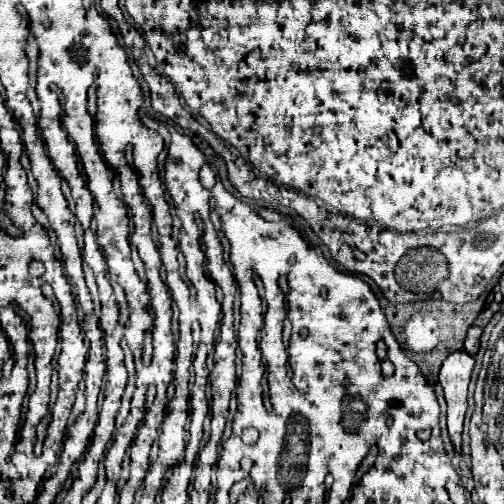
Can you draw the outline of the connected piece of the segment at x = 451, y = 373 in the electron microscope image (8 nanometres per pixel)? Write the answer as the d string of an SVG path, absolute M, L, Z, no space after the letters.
M466 350L452 352L440 368L440 384L444 388L448 404L448 434L458 452L460 452L462 422L466 414L466 390L472 368L474 368L474 358Z

